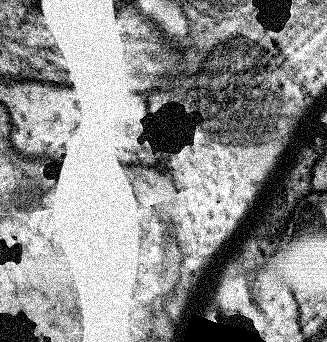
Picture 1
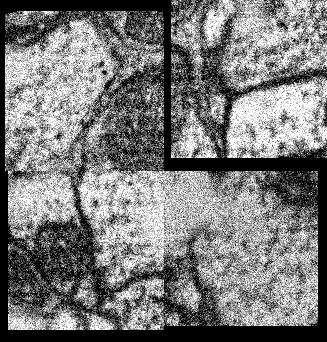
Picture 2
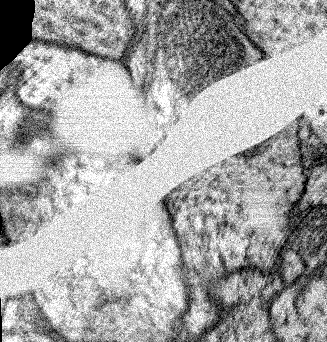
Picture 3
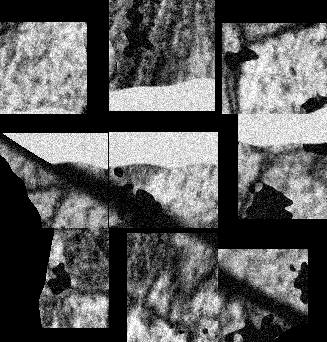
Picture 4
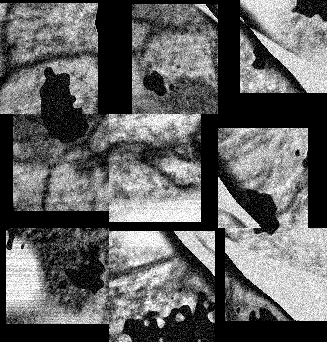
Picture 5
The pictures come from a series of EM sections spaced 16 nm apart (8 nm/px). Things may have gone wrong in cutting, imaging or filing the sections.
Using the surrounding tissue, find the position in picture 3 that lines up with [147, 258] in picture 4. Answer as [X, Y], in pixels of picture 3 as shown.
[306, 240]

